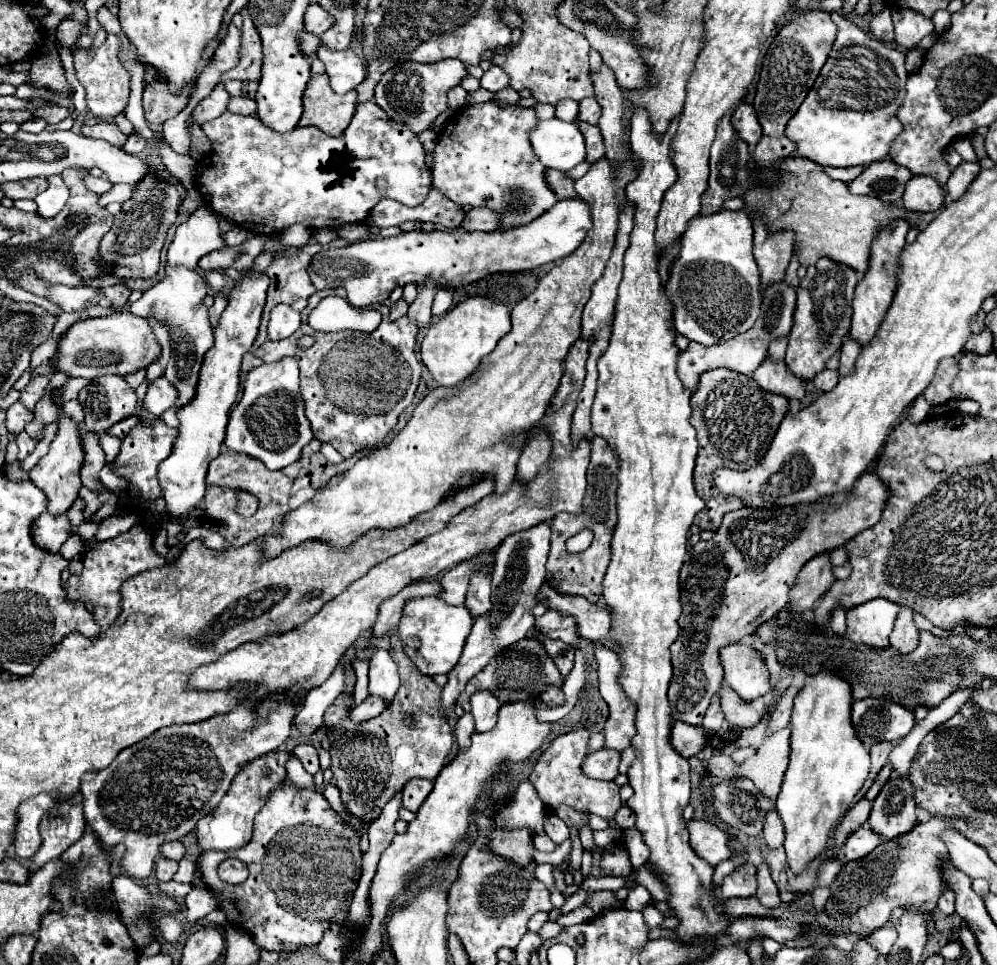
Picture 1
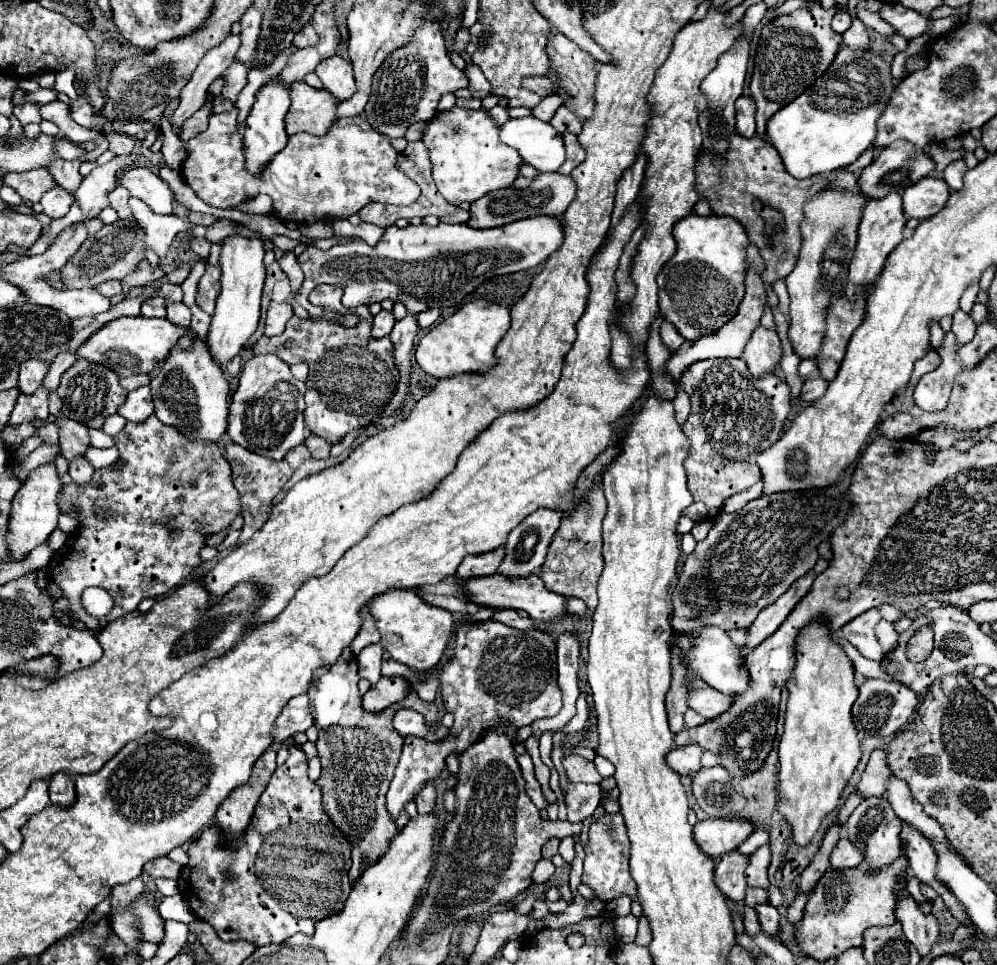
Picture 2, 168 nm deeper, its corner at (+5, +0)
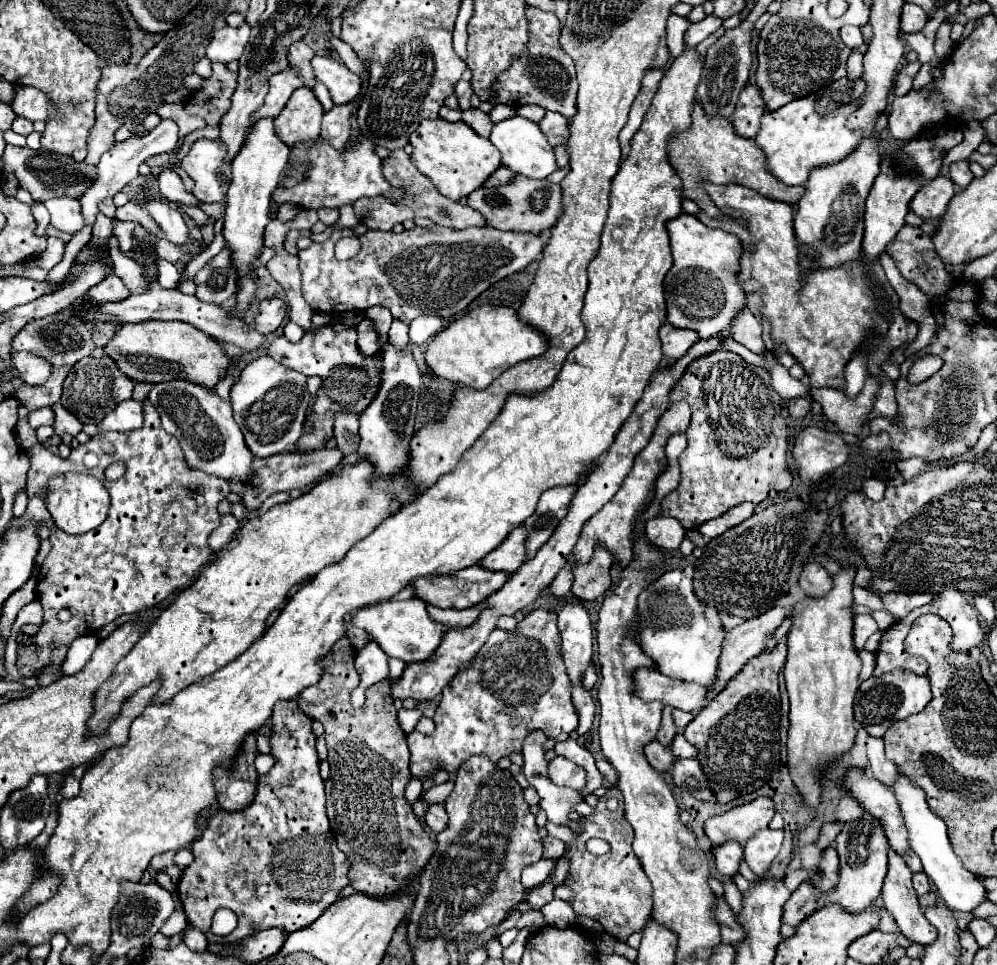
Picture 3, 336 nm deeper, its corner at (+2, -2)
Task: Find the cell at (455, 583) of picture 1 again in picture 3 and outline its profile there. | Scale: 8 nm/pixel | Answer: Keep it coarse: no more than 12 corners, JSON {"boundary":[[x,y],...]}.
{"boundary":[[516,527],[480,565],[514,573],[526,561],[526,531]]}

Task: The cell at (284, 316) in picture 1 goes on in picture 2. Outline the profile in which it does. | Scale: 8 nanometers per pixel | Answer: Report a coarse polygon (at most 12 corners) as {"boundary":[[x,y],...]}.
{"boundary":[[271,301],[265,319],[265,337],[283,333],[293,309]]}

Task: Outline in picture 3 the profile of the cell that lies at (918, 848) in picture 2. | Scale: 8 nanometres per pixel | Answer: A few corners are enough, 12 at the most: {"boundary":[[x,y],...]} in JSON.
{"boundary":[[852,769],[844,787],[882,821],[890,847],[912,851],[888,787]]}

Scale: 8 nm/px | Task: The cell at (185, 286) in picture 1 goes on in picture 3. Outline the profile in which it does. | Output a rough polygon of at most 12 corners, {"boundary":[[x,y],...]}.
{"boundary":[[174,379],[148,399],[186,463],[244,483],[254,457],[216,389]]}

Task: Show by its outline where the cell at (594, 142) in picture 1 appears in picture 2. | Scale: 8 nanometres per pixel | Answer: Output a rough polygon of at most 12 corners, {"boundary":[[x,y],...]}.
{"boundary":[[563,133],[567,151],[565,163],[557,169],[569,175],[583,159],[585,151],[577,135]]}

